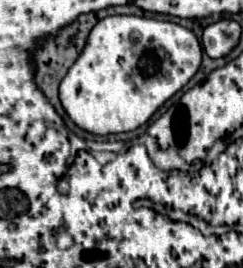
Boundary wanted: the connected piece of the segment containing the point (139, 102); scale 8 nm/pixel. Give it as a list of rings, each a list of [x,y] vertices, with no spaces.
[[[106,16],[92,28],[80,58],[64,76],[60,102],[82,130],[102,136],[130,132],[146,124],[168,98],[188,84],[200,62],[198,38],[180,24],[144,16]]]

